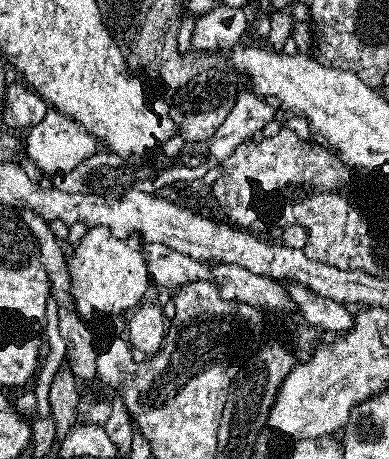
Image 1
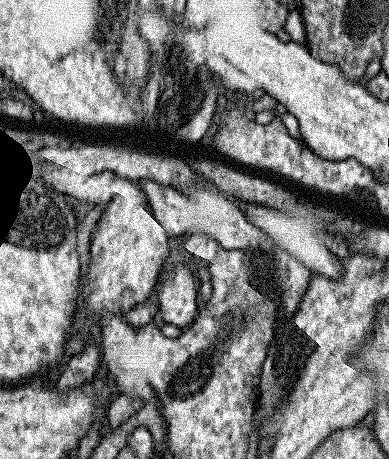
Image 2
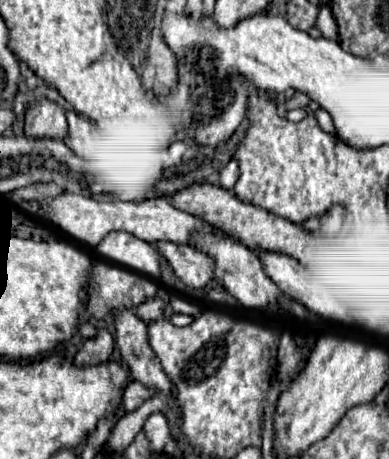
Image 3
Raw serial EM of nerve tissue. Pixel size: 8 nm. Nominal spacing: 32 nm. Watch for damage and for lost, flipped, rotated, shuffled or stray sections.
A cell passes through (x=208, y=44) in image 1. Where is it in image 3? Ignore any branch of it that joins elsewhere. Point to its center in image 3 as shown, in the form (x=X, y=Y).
(x=235, y=2)

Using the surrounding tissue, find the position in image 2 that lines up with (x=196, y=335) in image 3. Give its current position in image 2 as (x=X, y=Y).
(x=184, y=348)

